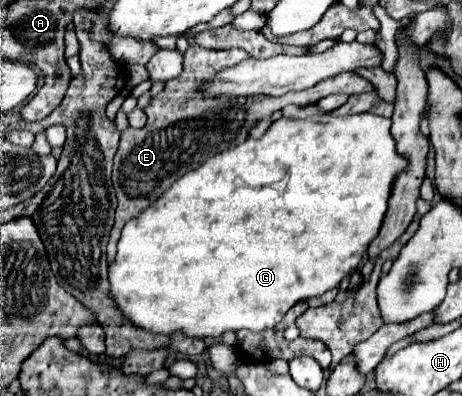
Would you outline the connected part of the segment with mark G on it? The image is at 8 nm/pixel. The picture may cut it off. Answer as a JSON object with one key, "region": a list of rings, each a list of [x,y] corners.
{"region":[[[351,114],[351,116],[323,116],[323,118],[317,118],[317,120],[289,120],[289,118],[279,118],[277,122],[273,122],[269,126],[269,130],[261,136],[261,138],[247,138],[243,144],[237,144],[235,148],[229,148],[227,152],[219,152],[215,156],[211,156],[209,160],[205,160],[197,170],[191,170],[187,172],[185,176],[181,176],[171,188],[167,188],[167,192],[163,192],[163,196],[159,196],[159,200],[155,200],[155,204],[151,204],[151,208],[145,208],[139,216],[135,216],[135,220],[129,220],[121,232],[121,240],[119,240],[119,246],[117,246],[117,256],[115,256],[115,262],[109,266],[109,292],[111,292],[111,298],[115,300],[119,312],[133,324],[133,326],[141,326],[143,330],[151,330],[151,334],[165,334],[165,336],[171,336],[175,332],[183,332],[187,334],[187,338],[199,338],[199,340],[205,340],[205,338],[219,338],[223,336],[225,332],[233,330],[241,330],[241,328],[247,328],[251,332],[261,332],[261,330],[269,330],[273,328],[277,322],[281,322],[281,318],[287,314],[287,310],[291,306],[295,306],[297,302],[301,300],[309,300],[309,298],[315,298],[315,296],[321,296],[325,294],[327,290],[335,288],[347,274],[355,272],[357,266],[361,264],[363,256],[367,256],[367,246],[369,242],[377,236],[379,228],[381,228],[381,222],[383,222],[383,216],[387,212],[387,200],[389,200],[389,194],[391,194],[391,184],[393,180],[399,176],[399,172],[407,166],[407,160],[403,156],[397,154],[395,150],[395,140],[391,136],[391,120],[389,118],[383,118],[383,116],[375,116],[375,114]]]}

